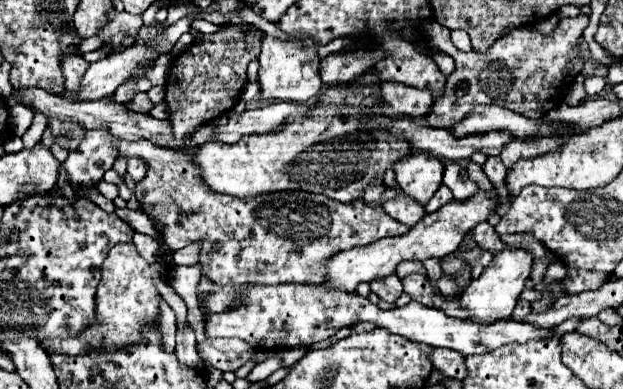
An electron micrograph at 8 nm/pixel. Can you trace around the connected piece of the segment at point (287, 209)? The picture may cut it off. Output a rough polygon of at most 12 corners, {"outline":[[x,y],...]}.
{"outline":[[190,152],[142,156],[134,196],[220,286],[322,284],[324,260],[408,226],[364,200],[206,188]]}

